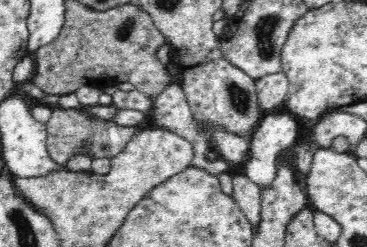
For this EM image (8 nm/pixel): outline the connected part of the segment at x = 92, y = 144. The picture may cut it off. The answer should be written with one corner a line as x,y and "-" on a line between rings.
58,106
52,108
51,116
45,124
48,132
47,148
49,156
56,161
56,164
62,164
64,167
73,156
78,154
86,154
92,159
111,158
121,153
136,131
153,127
149,121
139,126
124,126
112,120
104,120
90,115
83,110
83,107
65,110

